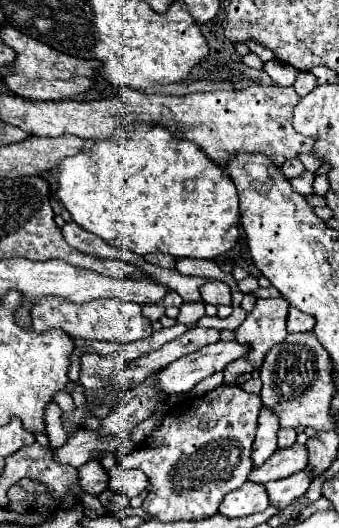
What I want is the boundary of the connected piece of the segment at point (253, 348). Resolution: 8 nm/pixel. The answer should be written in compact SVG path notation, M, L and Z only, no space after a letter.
M284 297L278 299L258 299L256 307L248 313L244 323L234 329L236 341L248 345L246 359L256 367L262 367L266 353L284 341L286 333L286 315L288 301Z

